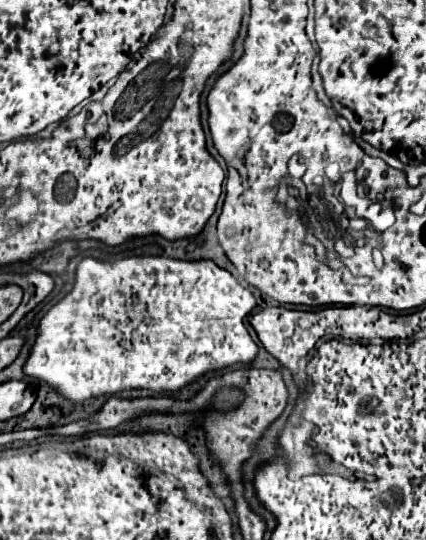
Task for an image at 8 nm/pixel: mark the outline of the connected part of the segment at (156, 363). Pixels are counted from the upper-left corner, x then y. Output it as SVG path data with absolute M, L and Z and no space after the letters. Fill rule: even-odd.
M87 257L79 261L73 291L43 317L41 333L25 365L25 373L53 385L63 397L77 403L137 387L177 391L211 369L233 363L251 363L255 359L257 345L243 325L243 319L255 305L251 291L243 289L231 273L219 269L213 261L129 257L103 263Z

